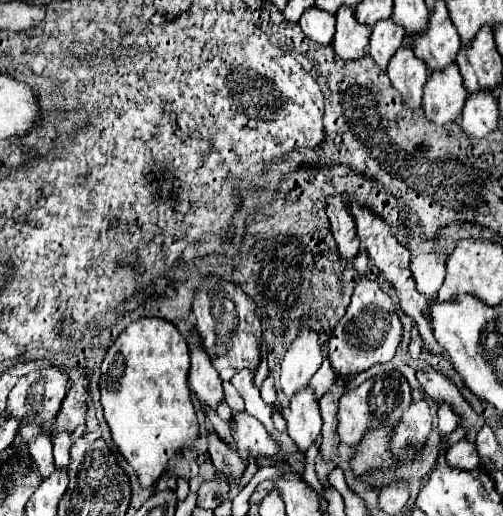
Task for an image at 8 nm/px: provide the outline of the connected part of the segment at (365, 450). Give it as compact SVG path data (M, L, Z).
M372 429L364 439L360 441L360 447L356 449L356 457L352 459L354 473L362 475L372 469L390 469L394 465L392 453L390 453L390 431L388 429Z

